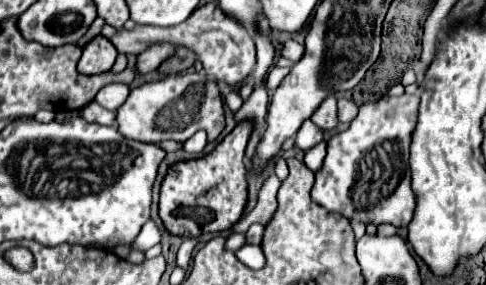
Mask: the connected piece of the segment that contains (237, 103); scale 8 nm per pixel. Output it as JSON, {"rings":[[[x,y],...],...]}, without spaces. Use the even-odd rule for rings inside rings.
{"rings":[[[239,87],[234,88],[225,96],[225,103],[233,112],[240,109],[244,101],[239,94]]]}

